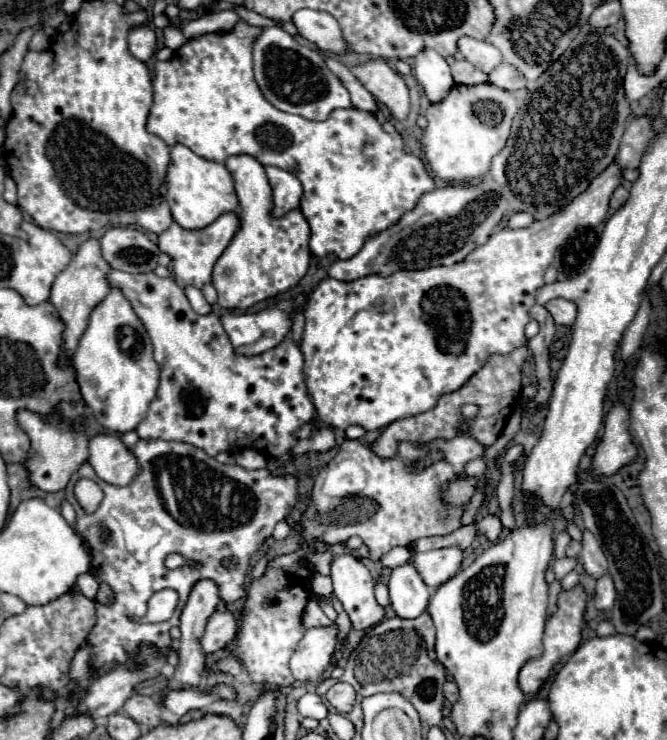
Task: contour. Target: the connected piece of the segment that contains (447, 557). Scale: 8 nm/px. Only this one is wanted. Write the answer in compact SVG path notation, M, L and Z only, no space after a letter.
M457 547L431 549L425 553L413 553L413 565L419 571L427 587L435 589L451 579L463 563L463 553Z

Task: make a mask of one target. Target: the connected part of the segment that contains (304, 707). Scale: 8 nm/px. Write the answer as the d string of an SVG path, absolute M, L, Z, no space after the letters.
M315 691L305 693L305 695L299 699L297 707L299 707L301 717L313 717L313 719L317 719L317 721L321 721L321 719L327 717L327 707L323 705L323 699L321 699Z

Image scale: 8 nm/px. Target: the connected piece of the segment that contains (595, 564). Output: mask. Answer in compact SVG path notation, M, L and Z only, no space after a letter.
M583 529L583 549L581 549L581 563L585 567L585 571L591 577L601 577L607 573L607 559L603 555L603 549L599 547L597 539L591 535L591 531Z

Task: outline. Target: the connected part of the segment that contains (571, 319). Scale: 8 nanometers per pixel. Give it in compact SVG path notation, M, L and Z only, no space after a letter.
M551 299L549 303L545 303L547 311L551 313L553 321L557 325L565 325L565 327L571 327L575 323L575 317L577 317L577 307L575 303L567 301L567 299Z

